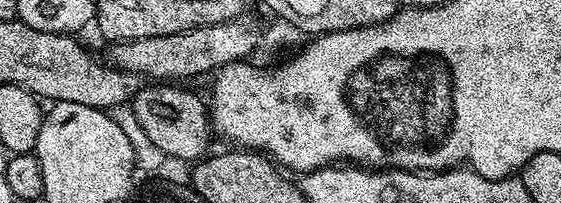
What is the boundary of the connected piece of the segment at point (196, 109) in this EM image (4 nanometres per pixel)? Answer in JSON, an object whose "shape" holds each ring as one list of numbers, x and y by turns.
{"shape":[[154,82,149,86,151,88,139,87,132,101,136,122,148,134,148,142,152,142,163,157,175,156,178,160,189,162,203,159,212,137,207,101,189,92,186,86,175,86,170,82]]}

